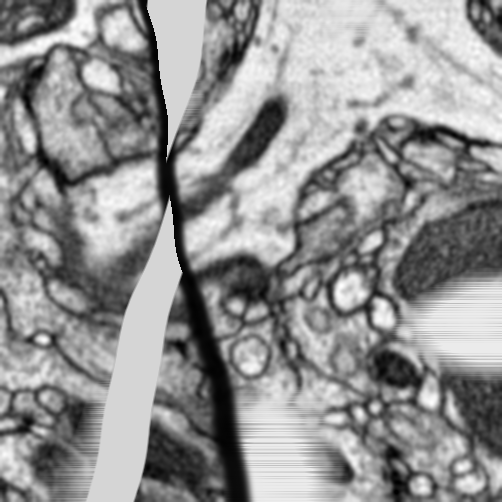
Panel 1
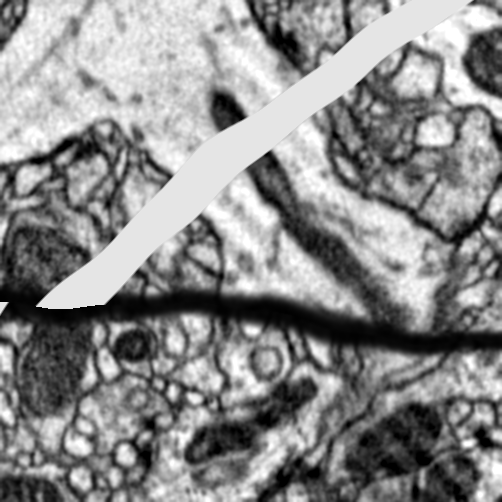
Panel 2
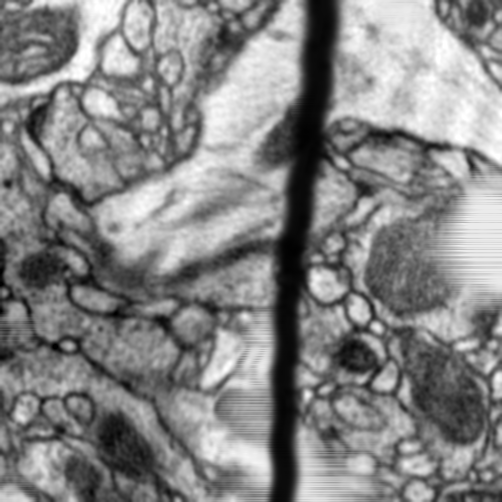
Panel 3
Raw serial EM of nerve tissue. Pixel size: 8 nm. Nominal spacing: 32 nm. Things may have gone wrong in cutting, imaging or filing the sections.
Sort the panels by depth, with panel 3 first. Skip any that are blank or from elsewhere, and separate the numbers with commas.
3, 1, 2

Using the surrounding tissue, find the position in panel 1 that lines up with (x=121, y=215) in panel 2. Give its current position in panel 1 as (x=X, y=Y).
(x=390, y=194)

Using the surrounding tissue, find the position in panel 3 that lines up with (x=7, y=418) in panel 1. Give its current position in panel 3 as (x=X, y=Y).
(x=37, y=425)

